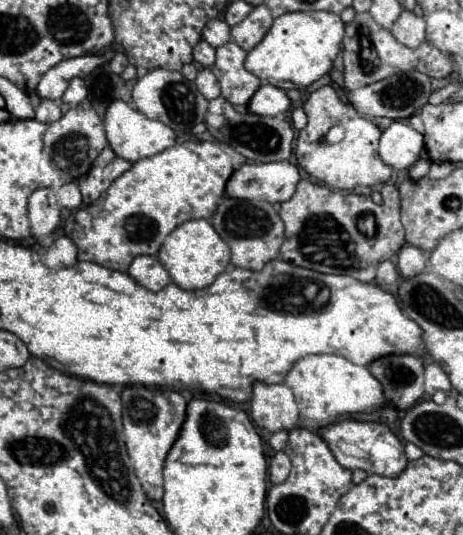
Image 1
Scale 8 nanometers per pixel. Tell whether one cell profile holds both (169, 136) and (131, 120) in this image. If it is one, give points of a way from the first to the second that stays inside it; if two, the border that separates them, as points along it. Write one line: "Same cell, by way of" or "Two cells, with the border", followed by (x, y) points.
Same cell, by way of (149, 138)

